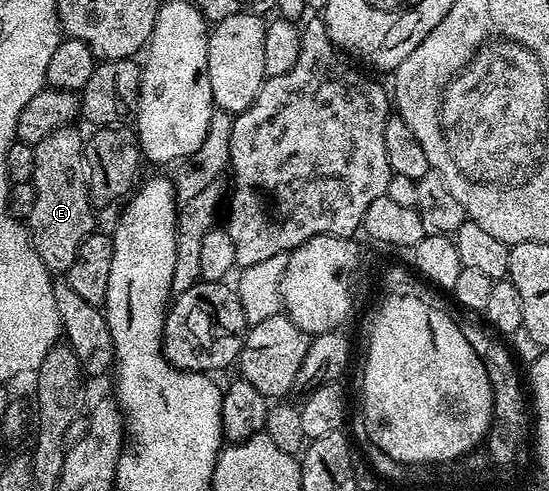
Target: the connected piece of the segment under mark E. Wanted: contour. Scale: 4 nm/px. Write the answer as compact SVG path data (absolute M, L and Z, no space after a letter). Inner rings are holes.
M73 126L60 128L33 145L35 166L32 182L35 186L35 206L31 206L27 227L33 249L39 254L45 271L49 274L68 273L71 262L75 262L75 254L79 254L79 246L94 231L95 208L89 198L89 182L85 170L86 141L83 136L81 140L75 129Z

